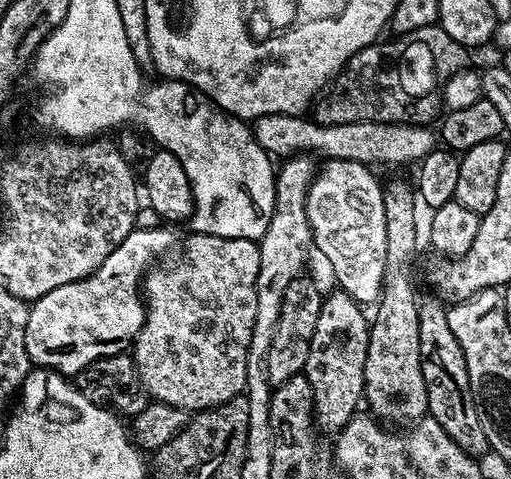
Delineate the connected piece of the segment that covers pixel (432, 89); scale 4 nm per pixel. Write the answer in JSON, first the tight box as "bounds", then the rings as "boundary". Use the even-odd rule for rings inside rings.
{"bounds":[312,25,470,125],"boundary":[[[437,25],[410,31],[395,47],[385,41],[373,43],[371,47],[360,49],[360,53],[353,55],[334,76],[332,86],[325,92],[326,99],[319,98],[313,104],[312,118],[315,123],[324,125],[433,124],[434,114],[436,119],[440,111],[440,92],[444,84],[456,73],[467,70],[470,55],[460,41],[448,37]]]}

